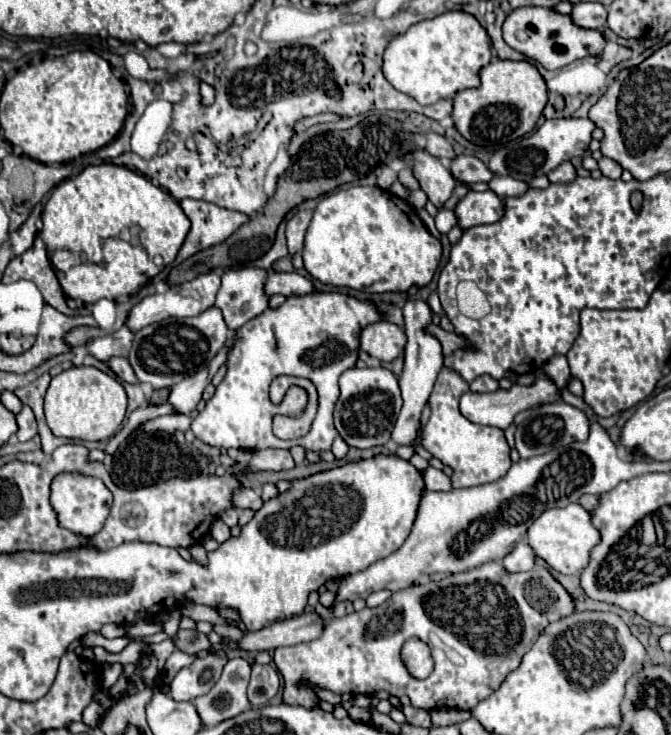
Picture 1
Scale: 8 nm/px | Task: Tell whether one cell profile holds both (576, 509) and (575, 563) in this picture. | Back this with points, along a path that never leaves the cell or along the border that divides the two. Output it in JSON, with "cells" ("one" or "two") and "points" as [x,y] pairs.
{"cells":"one","points":[[582,523]]}

